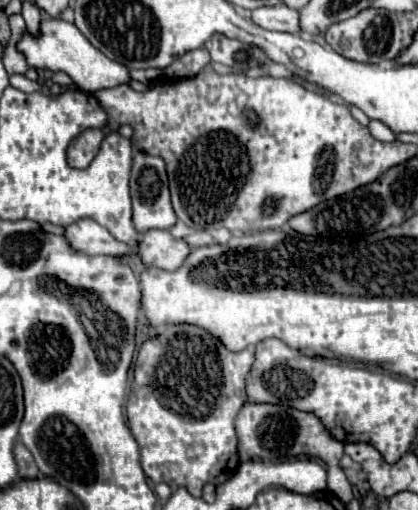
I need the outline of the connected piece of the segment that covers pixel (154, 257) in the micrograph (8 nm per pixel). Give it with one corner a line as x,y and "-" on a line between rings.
160,229
146,231
140,241
140,259
144,265
164,271
176,271
190,251
192,249
184,239
176,239
170,235
170,231

